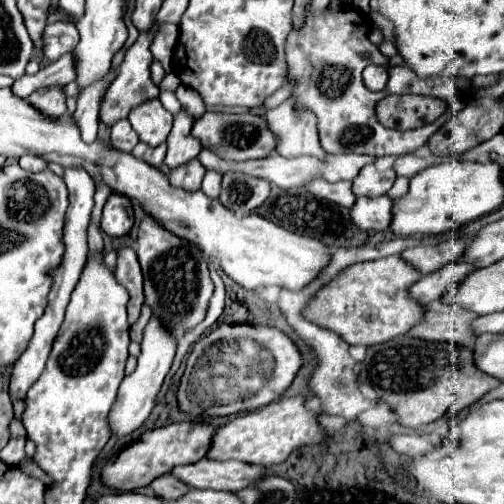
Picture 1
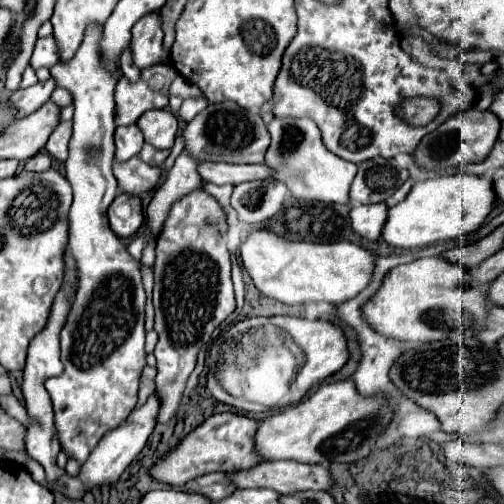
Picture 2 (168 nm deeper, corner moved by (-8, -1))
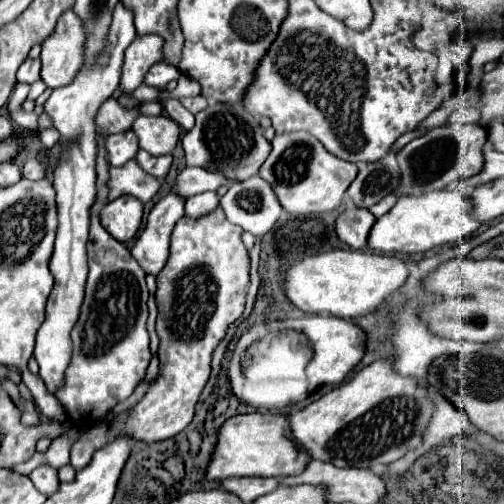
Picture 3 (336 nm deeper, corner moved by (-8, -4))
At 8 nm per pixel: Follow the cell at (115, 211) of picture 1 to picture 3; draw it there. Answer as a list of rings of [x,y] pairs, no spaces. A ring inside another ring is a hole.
[[[120,196],[100,210],[100,224],[120,242],[132,240],[142,226],[142,202],[132,196]]]

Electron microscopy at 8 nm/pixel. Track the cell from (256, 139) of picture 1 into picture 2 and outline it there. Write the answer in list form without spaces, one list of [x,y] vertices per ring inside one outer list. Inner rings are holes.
[[[210,103],[186,125],[184,137],[188,153],[192,153],[192,157],[198,161],[262,163],[270,145],[270,135],[262,117],[238,107],[236,103]]]

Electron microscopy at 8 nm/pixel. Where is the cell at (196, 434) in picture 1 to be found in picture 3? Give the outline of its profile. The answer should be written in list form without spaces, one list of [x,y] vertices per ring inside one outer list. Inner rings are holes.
[[[238,414],[224,422],[218,446],[208,466],[208,480],[224,480],[230,476],[292,476],[300,474],[310,462],[308,450],[300,448],[290,430],[290,422],[282,414]]]

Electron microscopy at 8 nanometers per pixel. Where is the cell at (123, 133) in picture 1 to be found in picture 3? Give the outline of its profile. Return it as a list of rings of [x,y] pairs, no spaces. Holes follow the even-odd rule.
[[[132,130],[112,134],[108,142],[104,142],[104,148],[108,148],[108,166],[122,166],[136,156],[138,138]]]

